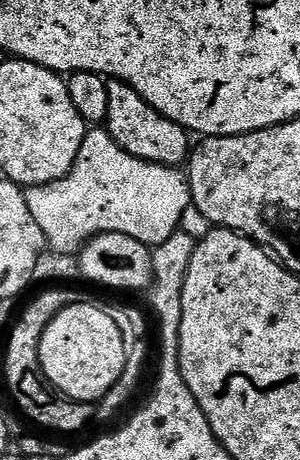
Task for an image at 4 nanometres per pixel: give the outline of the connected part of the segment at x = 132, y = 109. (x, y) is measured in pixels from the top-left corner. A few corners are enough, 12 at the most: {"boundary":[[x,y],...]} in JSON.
{"boundary":[[109,80],[108,134],[159,165],[189,160],[188,130]]}

